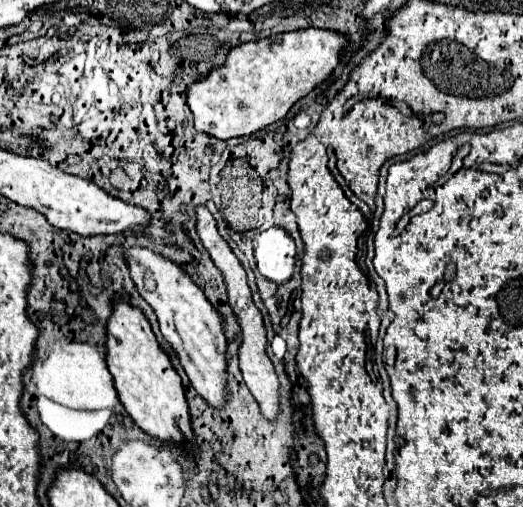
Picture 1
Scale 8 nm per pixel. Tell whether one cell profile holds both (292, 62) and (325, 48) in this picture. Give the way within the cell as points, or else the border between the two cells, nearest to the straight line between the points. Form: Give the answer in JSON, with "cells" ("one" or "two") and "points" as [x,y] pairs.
{"cells":"one","points":[[326,50]]}

